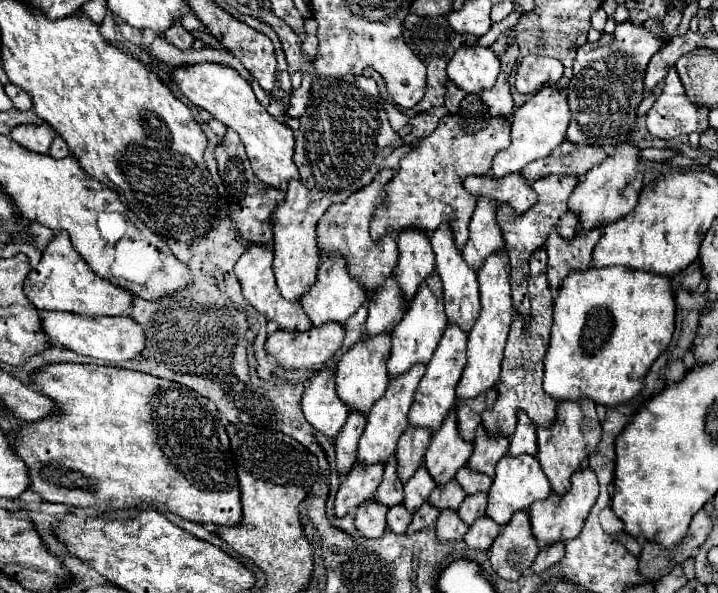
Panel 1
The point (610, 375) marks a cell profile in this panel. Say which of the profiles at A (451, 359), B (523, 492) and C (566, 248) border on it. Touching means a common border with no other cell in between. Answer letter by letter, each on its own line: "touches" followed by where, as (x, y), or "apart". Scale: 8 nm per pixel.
A: apart
B: apart
C: touches (567, 275)

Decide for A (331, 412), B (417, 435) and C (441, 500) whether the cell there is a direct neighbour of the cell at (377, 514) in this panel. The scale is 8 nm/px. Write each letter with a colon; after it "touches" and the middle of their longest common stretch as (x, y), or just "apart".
A: apart
B: apart
C: apart

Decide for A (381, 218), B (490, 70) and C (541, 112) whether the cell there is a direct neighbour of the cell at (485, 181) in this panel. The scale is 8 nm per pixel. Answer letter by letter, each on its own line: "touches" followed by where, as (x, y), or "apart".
A: touches (470, 175)
B: apart
C: touches (503, 175)

